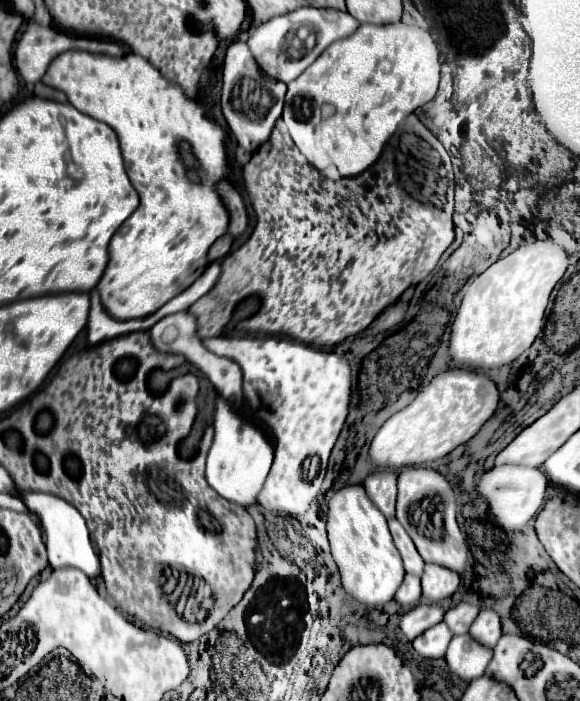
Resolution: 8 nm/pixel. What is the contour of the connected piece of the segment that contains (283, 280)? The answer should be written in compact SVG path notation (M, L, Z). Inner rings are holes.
M409 115L399 125L399 135L397 131L391 135L381 157L355 177L327 179L309 165L291 137L279 133L253 153L251 161L243 167L243 181L257 213L257 225L251 237L223 259L223 271L215 289L189 307L189 313L197 319L201 339L219 337L233 323L235 329L283 335L317 347L333 347L365 331L407 287L425 279L455 239L451 219L455 189L451 159L439 139L415 115ZM411 183L421 185L417 187L415 199L427 195L427 205L435 207L449 203L449 215L429 209L409 221L397 223L397 185L413 193Z

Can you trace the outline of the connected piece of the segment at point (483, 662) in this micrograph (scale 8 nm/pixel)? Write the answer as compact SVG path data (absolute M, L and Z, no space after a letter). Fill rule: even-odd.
M469 633L453 637L445 655L451 671L465 681L473 681L481 677L491 657L493 657L493 649L481 645Z

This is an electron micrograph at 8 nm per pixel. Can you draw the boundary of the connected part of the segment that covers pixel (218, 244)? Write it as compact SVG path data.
M229 233L223 235L221 239L217 239L217 241L211 245L211 249L209 249L209 263L223 259L223 257L229 253L231 245L233 245L233 237L231 237Z

